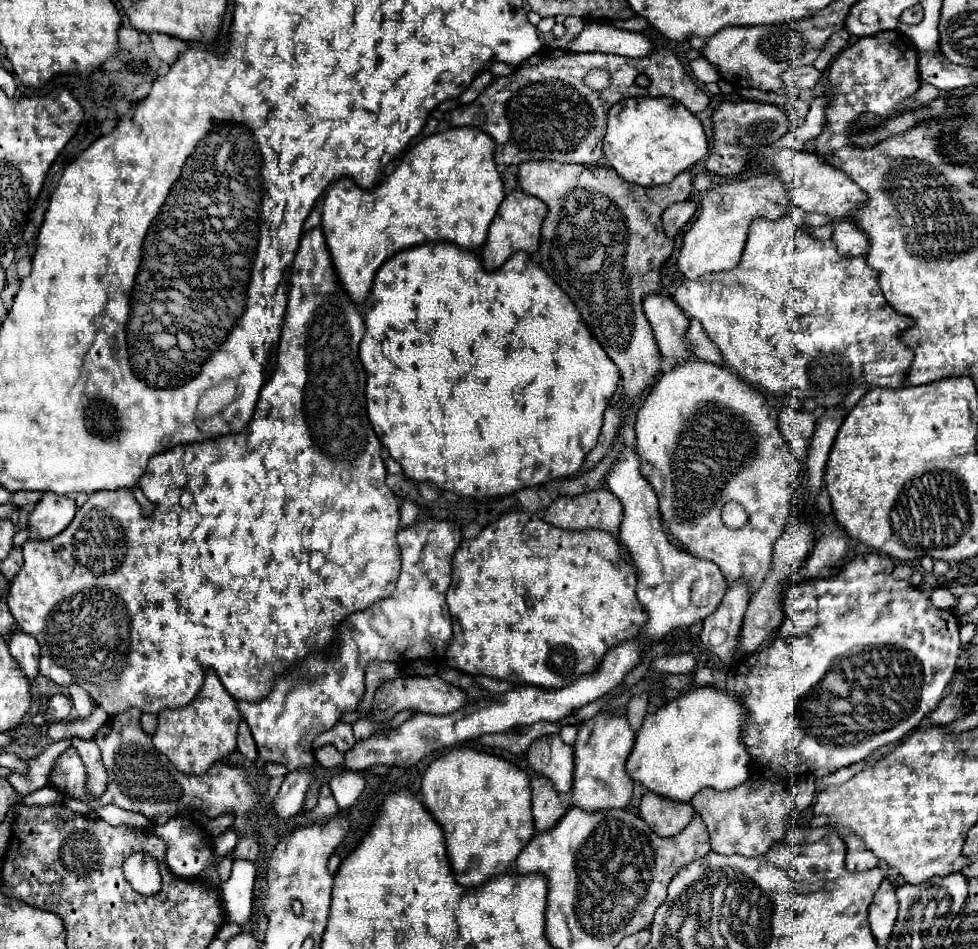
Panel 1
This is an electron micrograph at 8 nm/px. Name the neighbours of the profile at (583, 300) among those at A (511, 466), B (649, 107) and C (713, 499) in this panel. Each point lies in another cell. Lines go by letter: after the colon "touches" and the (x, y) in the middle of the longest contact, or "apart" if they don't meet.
A: touches (582, 319)
B: touches (641, 185)
C: touches (650, 388)

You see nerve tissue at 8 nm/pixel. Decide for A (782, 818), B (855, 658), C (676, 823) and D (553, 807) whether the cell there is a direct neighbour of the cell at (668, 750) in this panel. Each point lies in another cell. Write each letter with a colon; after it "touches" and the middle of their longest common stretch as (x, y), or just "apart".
A: touches (722, 790)
B: touches (743, 725)
C: touches (668, 798)
D: apart

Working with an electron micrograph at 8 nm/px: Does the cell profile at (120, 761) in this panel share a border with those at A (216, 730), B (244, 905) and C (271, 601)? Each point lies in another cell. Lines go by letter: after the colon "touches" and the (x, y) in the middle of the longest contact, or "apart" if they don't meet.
A: touches (175, 767)
B: touches (244, 859)
C: touches (128, 708)

